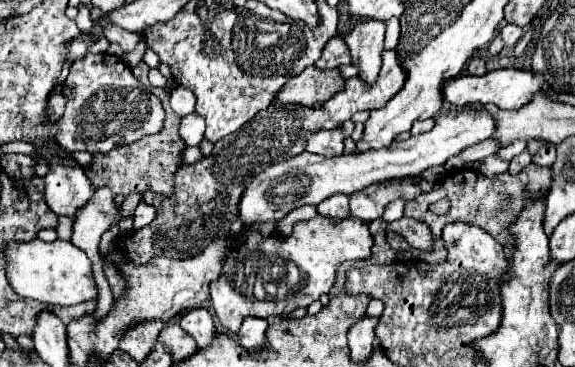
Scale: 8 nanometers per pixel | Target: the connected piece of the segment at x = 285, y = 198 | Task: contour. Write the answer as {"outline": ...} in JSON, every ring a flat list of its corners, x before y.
{"outline":[[477,105,473,111,453,111,441,115,431,131,409,137,407,141,401,143,393,143,387,149,369,149,363,153,339,155,329,159,305,151,287,161,269,165,265,171,257,173,239,199,239,217,245,225,257,221,279,221,297,207,319,205,329,195,337,193,351,195,373,183,419,175,429,167,443,165,449,157,461,153,465,147,489,139,493,131,495,131,493,117]]}

